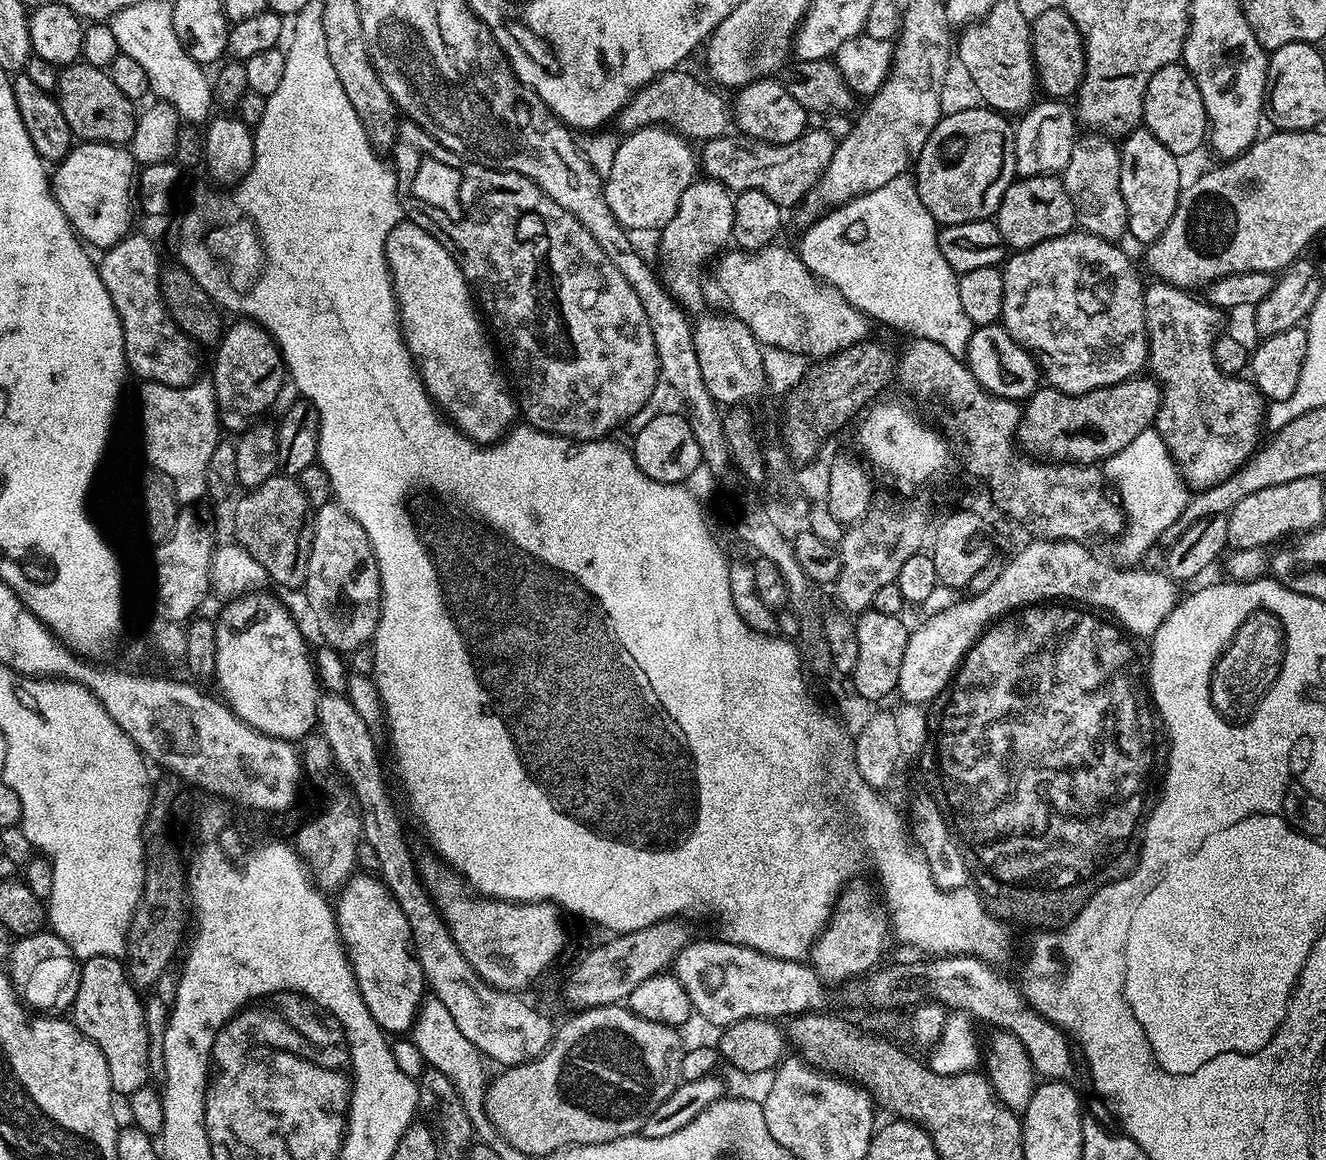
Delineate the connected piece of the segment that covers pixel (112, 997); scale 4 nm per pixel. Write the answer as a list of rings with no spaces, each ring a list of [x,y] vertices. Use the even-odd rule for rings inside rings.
[[[95,956],[83,961],[80,985],[70,1009],[71,1023],[102,1050],[110,1070],[113,1093],[127,1098],[149,1083],[148,1031],[144,1000],[132,983],[125,965],[115,956]],[[140,995],[140,996],[139,996]],[[72,1015],[72,1016],[71,1016]]]

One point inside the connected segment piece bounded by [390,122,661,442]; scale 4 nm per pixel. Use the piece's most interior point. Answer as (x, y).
(574, 335)

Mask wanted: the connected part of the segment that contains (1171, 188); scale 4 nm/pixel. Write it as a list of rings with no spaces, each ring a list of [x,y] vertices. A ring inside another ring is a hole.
[[[1141,126],[1123,137],[1120,149],[1120,189],[1126,202],[1128,215],[1127,235],[1133,236],[1141,246],[1152,244],[1170,226],[1176,204],[1180,200],[1181,161],[1154,134]]]

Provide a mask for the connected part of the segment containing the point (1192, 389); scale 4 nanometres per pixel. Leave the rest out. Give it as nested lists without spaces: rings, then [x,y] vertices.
[[[1164,281],[1145,287],[1143,298],[1144,325],[1148,340],[1147,369],[1161,387],[1155,429],[1175,461],[1186,486],[1191,491],[1206,490],[1233,475],[1259,449],[1262,426],[1265,427],[1267,403],[1255,384],[1242,376],[1227,376],[1214,362],[1213,343],[1227,328],[1229,316],[1222,308],[1196,299],[1187,289],[1176,288]]]

